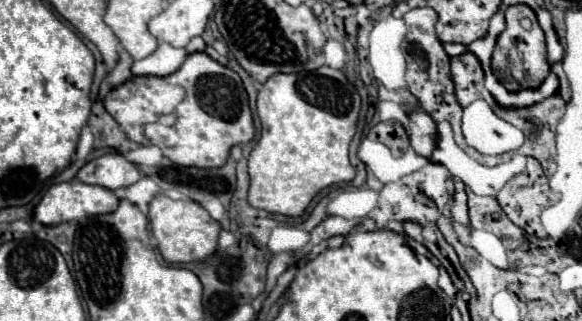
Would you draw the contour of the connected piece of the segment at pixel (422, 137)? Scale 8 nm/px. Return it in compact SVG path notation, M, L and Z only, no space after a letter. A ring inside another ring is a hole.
M415 113L409 115L409 139L411 147L415 149L417 155L431 159L431 153L437 143L437 125L427 113Z

